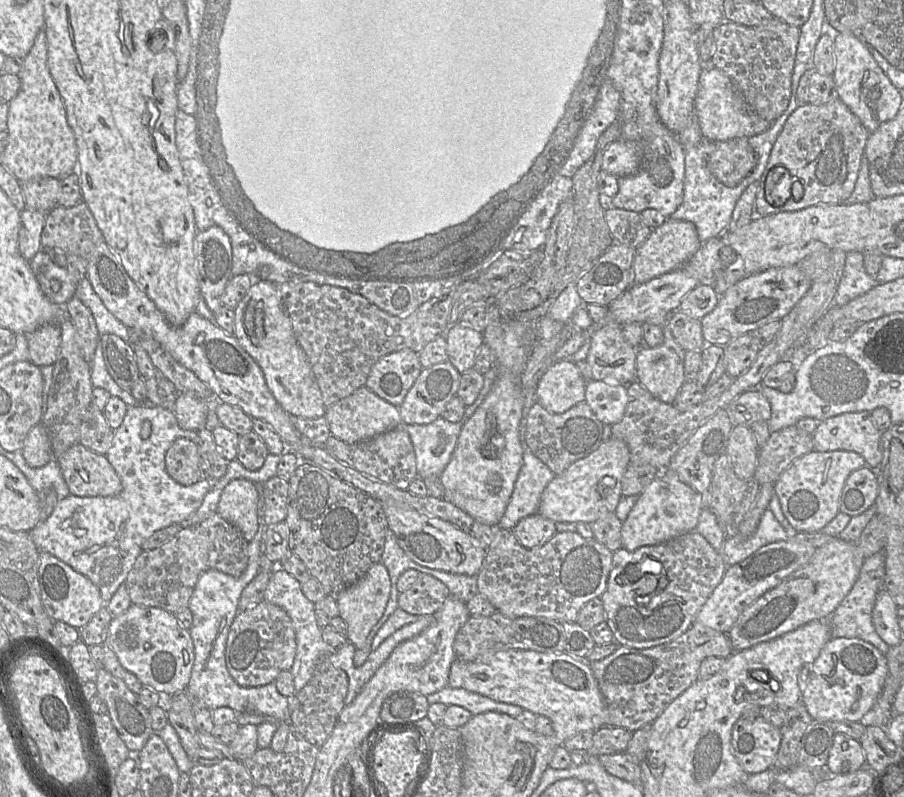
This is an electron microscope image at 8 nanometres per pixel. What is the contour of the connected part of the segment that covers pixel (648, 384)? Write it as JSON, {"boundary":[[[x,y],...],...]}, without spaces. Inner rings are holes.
{"boundary":[[[663,327],[664,338],[655,347],[642,346],[636,353],[636,381],[655,398],[673,403],[684,384],[685,350],[673,339],[668,327]]]}

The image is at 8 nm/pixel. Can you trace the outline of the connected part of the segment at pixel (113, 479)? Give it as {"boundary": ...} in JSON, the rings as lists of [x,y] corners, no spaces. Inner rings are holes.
{"boundary":[[[80,442],[55,460],[71,495],[107,497],[116,496],[122,491],[121,479],[106,456],[88,449]]]}

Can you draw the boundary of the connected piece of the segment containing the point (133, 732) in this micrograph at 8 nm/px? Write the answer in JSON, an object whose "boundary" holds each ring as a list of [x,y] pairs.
{"boundary":[[[103,667],[98,669],[95,684],[97,689],[96,695],[105,702],[107,713],[118,735],[130,751],[139,752],[154,733],[149,709],[143,706],[139,696],[128,688],[123,679],[113,676]]]}

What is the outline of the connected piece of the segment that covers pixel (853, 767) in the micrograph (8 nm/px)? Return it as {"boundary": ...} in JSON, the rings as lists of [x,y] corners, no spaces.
{"boundary":[[[835,733],[826,764],[832,775],[855,772],[866,766],[860,742],[842,733]]]}

